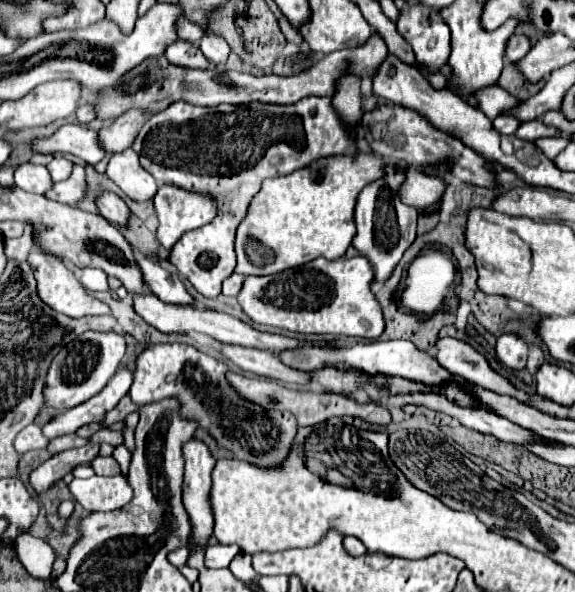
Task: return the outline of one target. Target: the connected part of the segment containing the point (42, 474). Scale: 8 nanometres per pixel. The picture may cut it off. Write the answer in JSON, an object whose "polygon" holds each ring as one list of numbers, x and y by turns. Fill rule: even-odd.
{"polygon":[[91,443,77,447,77,449,61,451,57,455,53,455,51,459,47,459,45,463,41,463,35,471,31,471,29,483,37,493,47,491,75,467,93,461,97,457,97,453,99,453,99,445,91,445]]}

